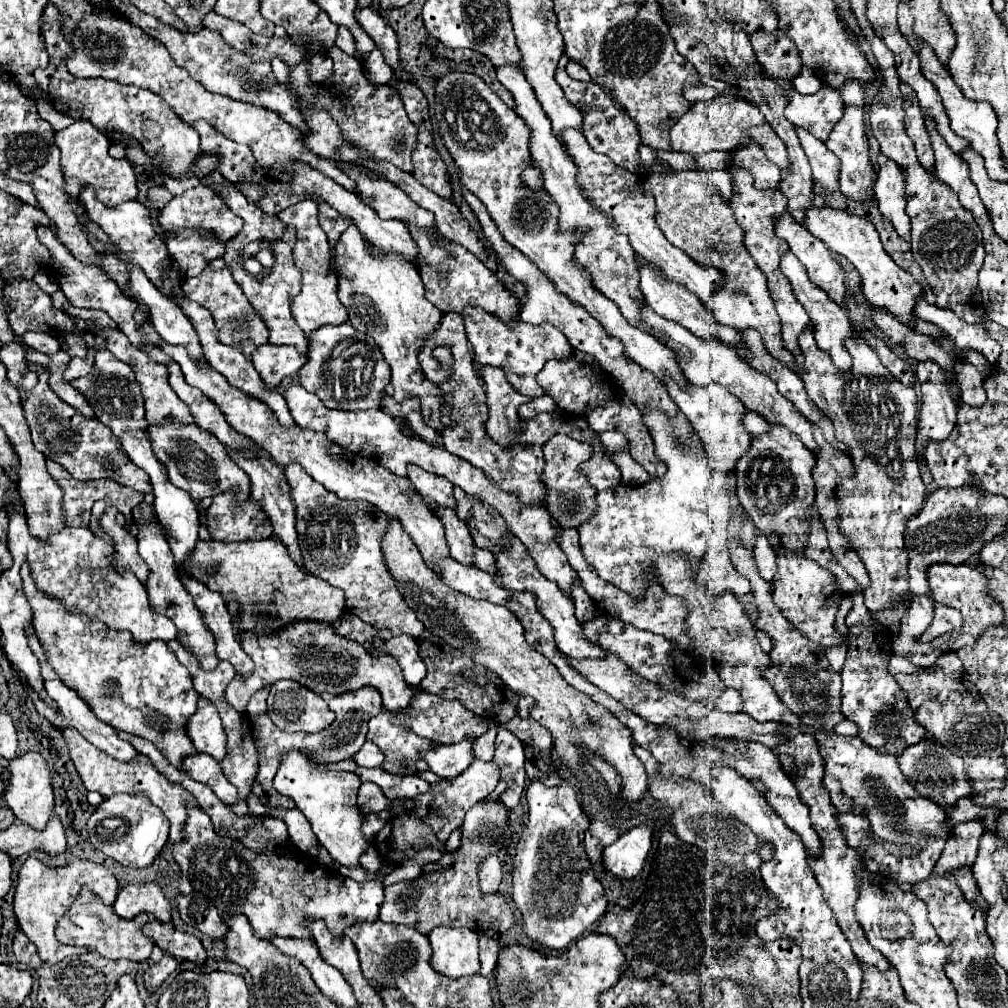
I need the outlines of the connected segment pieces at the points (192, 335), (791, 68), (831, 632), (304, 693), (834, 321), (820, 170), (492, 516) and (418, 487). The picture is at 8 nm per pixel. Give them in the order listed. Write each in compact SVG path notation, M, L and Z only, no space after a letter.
M126 262L126 266L128 266L128 274L130 274L130 286L128 286L128 290L134 294L136 300L142 300L142 302L150 308L152 324L154 324L156 332L162 336L162 340L168 342L168 344L172 344L172 346L184 346L184 348L188 350L188 356L190 356L190 358L194 358L194 360L200 362L200 364L206 364L206 358L204 358L204 354L202 354L202 346L200 346L196 328L190 324L188 316L178 308L178 304L176 304L174 300L166 298L166 296L144 276L142 270L134 268L130 262Z
M762 30L750 36L752 48L758 56L758 62L766 68L770 78L784 78L792 80L802 70L802 58L796 44L782 32L776 30L774 34L766 34Z
M770 426L770 436L762 436L762 440L752 440L750 452L746 452L746 456L742 456L742 460L738 460L736 478L738 478L740 504L750 514L754 526L770 540L770 546L776 552L778 572L774 576L774 594L772 594L774 604L780 608L784 618L790 620L806 638L828 648L828 646L846 644L848 636L842 636L834 628L836 612L838 612L838 606L842 600L842 596L834 596L836 592L840 592L836 578L826 568L818 566L814 560L806 558L806 554L804 554L806 540L810 534L810 522L806 520L806 510L814 504L814 496L816 496L816 486L814 486L814 478L812 478L814 466L816 466L816 456L812 452L806 452L804 444L798 444L798 440L794 440L794 436L790 436L790 432L786 432L784 428Z
M292 680L272 684L268 696L268 716L284 732L322 732L334 722L334 712L322 696Z
M786 252L786 256L782 256L782 272L784 272L786 278L790 280L798 302L806 308L806 312L808 312L808 314L812 316L812 320L814 320L814 326L816 326L814 338L816 338L818 348L824 350L824 352L832 358L832 362L836 364L836 368L838 368L840 372L848 372L850 366L852 366L852 356L850 356L850 352L846 350L846 340L852 338L852 328L850 328L850 322L848 322L846 312L844 312L838 304L834 304L822 288L818 288L816 284L810 282L808 272L802 268L802 264L796 260L796 256L794 256L792 252Z
M798 128L800 144L810 160L812 174L814 174L814 196L826 198L838 190L838 174L840 174L840 160L826 148L822 140L816 140L804 128Z
M472 496L474 498L474 506L472 506L472 512L470 512L470 532L474 536L474 542L478 548L484 548L484 550L490 550L490 552L498 552L502 550L506 544L504 544L504 536L512 536L504 518L494 510L494 506L482 502L478 496Z
M410 466L408 478L414 486L414 490L422 496L422 502L434 510L434 508L450 508L456 510L456 500L452 494L452 484L448 480L442 480L442 476L432 476L430 472Z

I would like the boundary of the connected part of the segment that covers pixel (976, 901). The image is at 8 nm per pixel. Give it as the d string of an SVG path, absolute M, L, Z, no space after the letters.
M962 866L962 868L954 870L954 878L956 878L956 884L958 884L958 888L962 890L964 898L970 900L970 902L972 902L978 910L982 910L984 916L986 916L990 906L988 906L988 902L980 896L980 888L978 888L978 884L976 884L976 880L974 880L972 868L970 868L970 866Z

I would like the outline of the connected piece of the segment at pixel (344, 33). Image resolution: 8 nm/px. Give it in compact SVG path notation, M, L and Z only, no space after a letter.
M340 28L340 30L338 30L336 46L342 48L346 54L354 54L354 52L356 52L356 44L354 44L354 38L350 36L350 30L348 30L348 28Z

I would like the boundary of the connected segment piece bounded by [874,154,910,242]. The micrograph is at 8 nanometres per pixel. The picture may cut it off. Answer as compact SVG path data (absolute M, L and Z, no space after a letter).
M878 156L878 180L874 184L874 196L878 210L888 218L900 238L910 242L910 218L906 214L906 194L902 192L902 168L886 156Z

